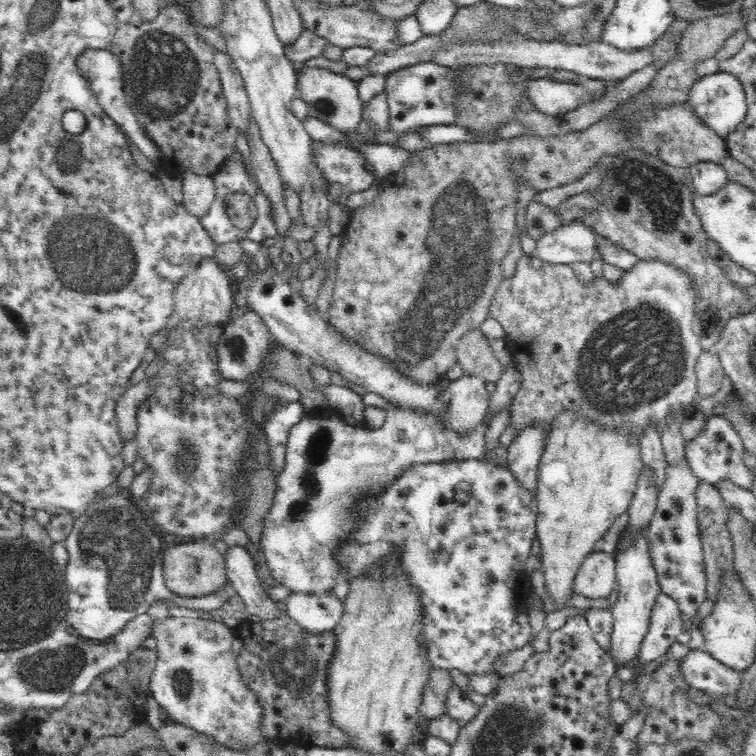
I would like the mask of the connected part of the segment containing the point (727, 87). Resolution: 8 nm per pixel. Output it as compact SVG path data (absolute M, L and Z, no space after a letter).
M720 70L716 74L698 77L690 92L690 99L698 115L702 117L702 121L710 125L716 134L725 140L730 132L736 130L737 125L744 120L747 113L746 89L742 81L730 71Z

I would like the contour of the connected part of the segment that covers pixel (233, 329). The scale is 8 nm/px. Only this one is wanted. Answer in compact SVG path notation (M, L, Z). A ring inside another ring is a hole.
M245 309L242 312L238 312L234 315L232 321L225 326L225 330L221 335L221 338L217 340L215 349L218 360L216 360L216 371L220 375L222 380L245 380L253 373L256 373L262 366L262 355L268 350L271 335L267 330L265 322L258 316L257 312L249 309Z

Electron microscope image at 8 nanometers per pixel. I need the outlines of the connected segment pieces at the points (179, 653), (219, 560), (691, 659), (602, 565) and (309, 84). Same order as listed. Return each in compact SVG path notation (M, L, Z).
M169 616L165 620L159 621L157 627L154 630L154 637L156 639L156 661L155 667L153 668L153 673L151 674L150 688L152 689L152 694L154 701L159 703L167 712L167 715L176 723L184 724L190 726L199 732L208 734L209 736L215 736L220 744L227 747L232 747L232 749L240 749L240 751L246 750L247 748L252 748L254 744L260 742L260 736L258 736L258 716L260 708L258 708L258 701L251 692L240 682L238 678L237 663L233 658L233 652L231 651L233 643L232 628L228 627L222 621L212 621L210 619L192 618L192 617L172 617Z
M204 538L190 544L172 546L163 554L163 579L168 592L176 596L200 597L220 589L226 580L222 552L214 546L213 540Z
M690 648L684 658L676 661L677 670L688 688L692 687L694 690L698 690L698 692L702 692L704 696L708 696L712 700L720 700L720 698L726 698L726 696L732 696L732 694L737 693L740 674L724 667L718 660L714 660L714 657L709 652L706 652L705 649Z
M592 552L578 567L571 590L588 600L607 598L617 586L615 555Z
M307 66L296 70L296 94L306 103L307 114L337 126L342 131L356 128L361 117L362 101L358 97L358 82L326 66Z

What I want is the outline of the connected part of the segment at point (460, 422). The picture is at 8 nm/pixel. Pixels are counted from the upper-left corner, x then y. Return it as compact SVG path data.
M465 372L452 382L448 389L450 402L450 419L446 427L454 429L474 428L487 414L490 405L490 396L486 390L486 378Z

